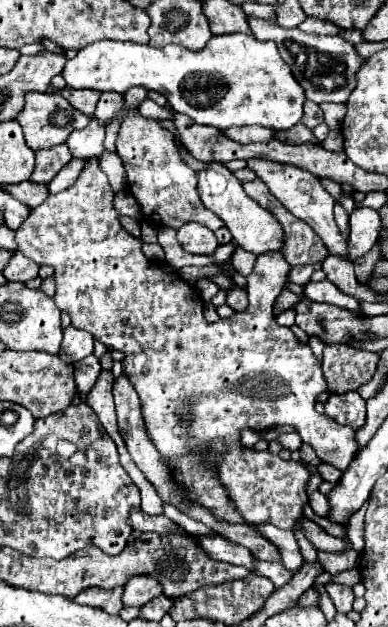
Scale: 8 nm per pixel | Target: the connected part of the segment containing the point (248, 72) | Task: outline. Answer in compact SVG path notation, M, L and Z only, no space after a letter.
M214 35L204 49L192 51L182 45L150 47L122 41L96 41L78 51L74 59L66 61L62 71L68 87L72 89L96 89L96 91L118 91L126 93L130 87L144 87L158 91L168 99L168 105L176 113L184 113L200 125L216 129L228 129L232 125L262 125L268 129L290 129L302 119L302 107L306 101L302 85L294 79L286 61L278 55L274 41L256 41L252 35Z

